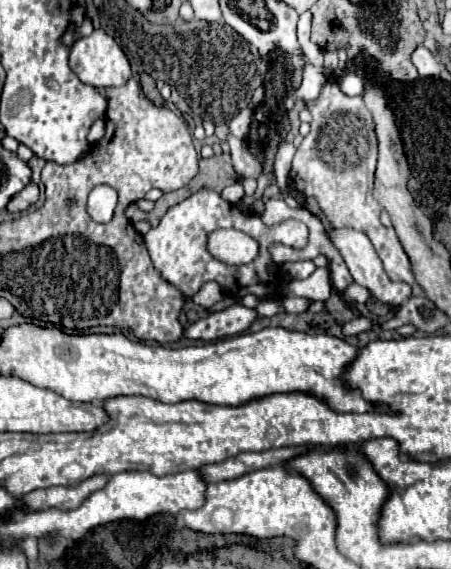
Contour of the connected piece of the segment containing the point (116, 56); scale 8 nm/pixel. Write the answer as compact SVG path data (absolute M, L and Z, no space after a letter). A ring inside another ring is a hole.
M95 29L89 37L73 43L69 67L83 83L93 87L125 85L131 77L129 59L103 29Z

